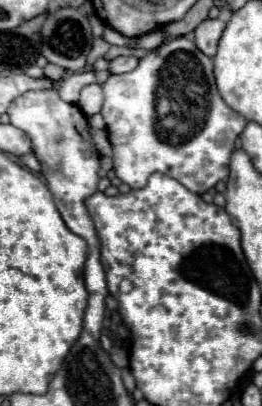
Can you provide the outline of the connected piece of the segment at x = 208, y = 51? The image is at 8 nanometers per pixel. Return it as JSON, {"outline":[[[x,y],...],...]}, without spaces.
{"outline":[[[205,19],[197,29],[195,29],[195,45],[207,55],[213,57],[217,53],[219,39],[225,31],[225,21],[223,19]]]}

